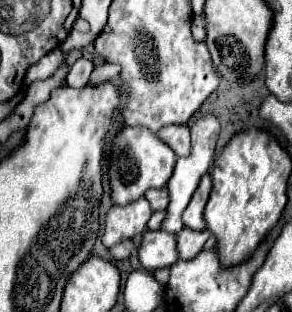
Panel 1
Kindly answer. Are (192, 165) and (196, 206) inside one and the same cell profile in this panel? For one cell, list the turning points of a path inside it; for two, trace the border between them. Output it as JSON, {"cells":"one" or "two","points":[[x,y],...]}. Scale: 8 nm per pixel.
{"cells":"two","points":[[184,227],[182,221],[183,212],[189,205],[201,178],[209,172]]}

